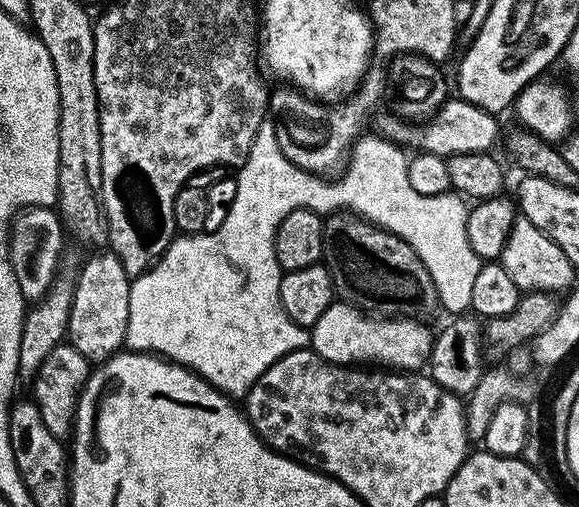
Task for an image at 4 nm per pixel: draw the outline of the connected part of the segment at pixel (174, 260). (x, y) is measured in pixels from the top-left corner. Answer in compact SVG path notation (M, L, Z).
M264 124L257 132L249 156L238 167L235 195L223 223L216 230L211 228L201 234L176 237L163 257L132 281L126 349L150 352L178 366L186 366L235 400L242 399L275 361L294 350L304 349L309 342L308 327L291 322L285 308L281 308L279 285L284 271L279 268L275 251L277 228L281 220L294 210L311 210L320 216L350 210L380 229L401 236L425 264L438 292L440 307L443 306L453 316L466 313L471 307L474 281L483 263L469 245L468 203L462 195L454 192L437 196L421 196L415 192L410 187L405 154L402 147L382 135L360 135L349 152L345 164L347 172L342 171L341 178L329 182L330 179L308 174L289 161L277 144L274 125Z

